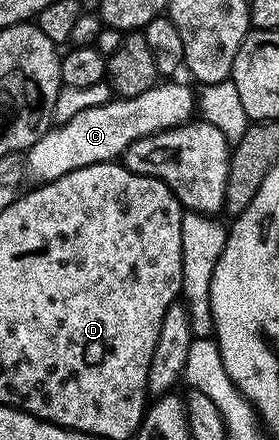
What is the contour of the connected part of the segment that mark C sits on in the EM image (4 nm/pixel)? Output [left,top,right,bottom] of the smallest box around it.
[23,83,195,183]

